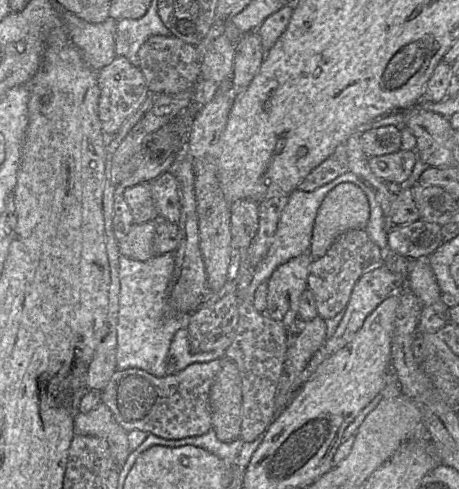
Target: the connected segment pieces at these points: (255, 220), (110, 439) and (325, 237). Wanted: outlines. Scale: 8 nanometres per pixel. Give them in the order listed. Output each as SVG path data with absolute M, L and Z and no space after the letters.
M242 199L230 204L232 250L247 248L259 227L259 202Z
M101 401L90 412L75 415L74 434L106 440L120 468L129 455L128 432L114 420L110 409Z
M343 182L331 189L323 199L315 218L309 251L312 261L322 257L343 232L351 229L365 229L369 216L369 202L361 188L351 182Z

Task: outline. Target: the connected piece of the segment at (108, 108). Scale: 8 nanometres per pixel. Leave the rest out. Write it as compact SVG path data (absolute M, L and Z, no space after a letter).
M116 55L113 61L97 72L100 90L98 99L98 119L105 135L113 135L123 122L142 105L149 90L145 78L139 69L124 56Z

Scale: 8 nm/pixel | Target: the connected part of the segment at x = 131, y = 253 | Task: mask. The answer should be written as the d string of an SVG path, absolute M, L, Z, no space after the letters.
M155 222L133 223L126 237L118 243L119 254L138 261L146 261L152 258L154 256Z

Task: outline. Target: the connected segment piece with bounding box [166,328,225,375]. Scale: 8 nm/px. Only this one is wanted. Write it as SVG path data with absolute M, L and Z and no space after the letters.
M180 328L174 334L166 357L166 375L175 374L193 363L210 362L222 358L225 351L194 353L191 350L189 333Z

